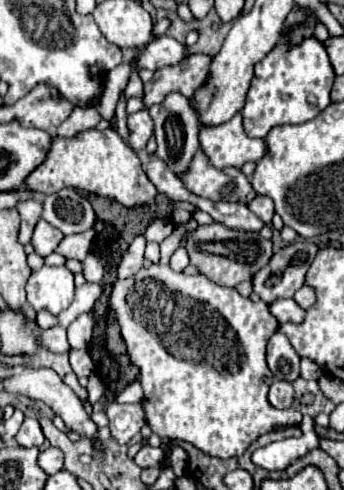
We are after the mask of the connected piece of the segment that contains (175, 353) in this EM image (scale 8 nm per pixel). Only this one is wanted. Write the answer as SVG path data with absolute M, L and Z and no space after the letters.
M152 264L136 276L114 284L110 308L120 322L128 356L140 368L146 422L160 438L178 438L208 456L232 458L244 454L258 436L272 432L276 426L302 422L298 410L278 410L268 402L268 388L274 376L266 366L266 344L278 330L278 322L272 318L266 302L252 302L234 288L222 288L204 276L188 276L174 272L170 266Z

